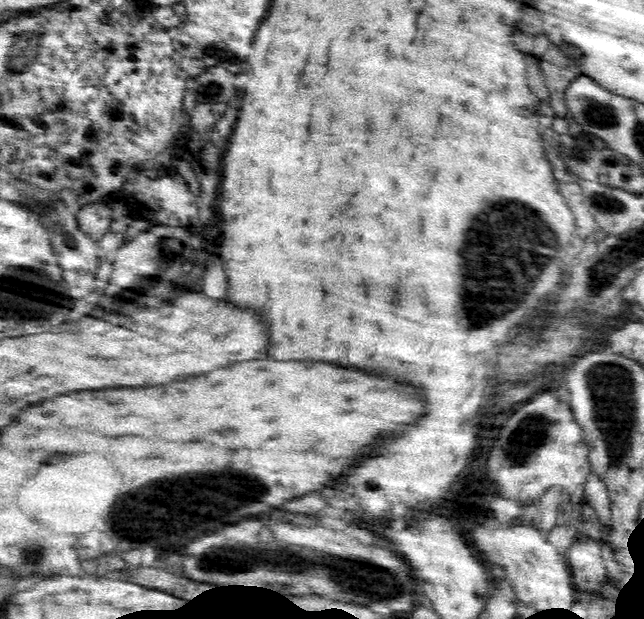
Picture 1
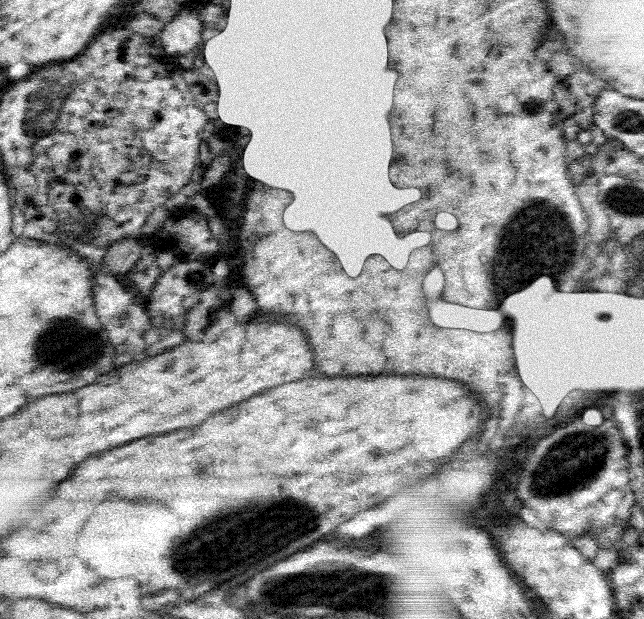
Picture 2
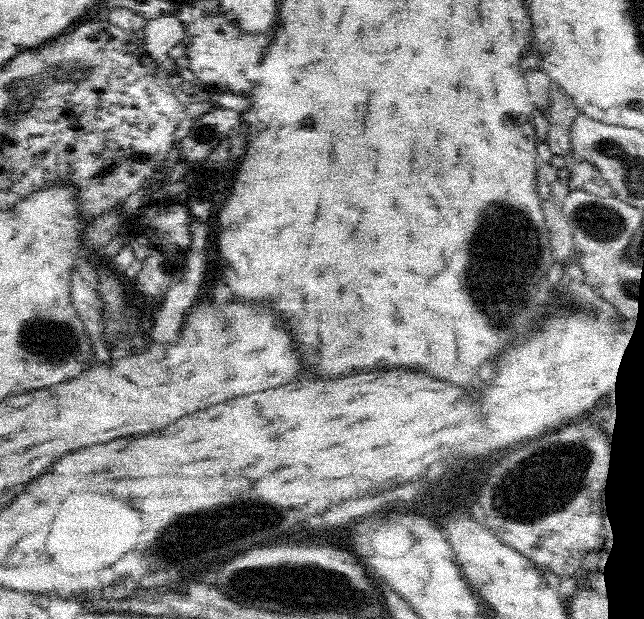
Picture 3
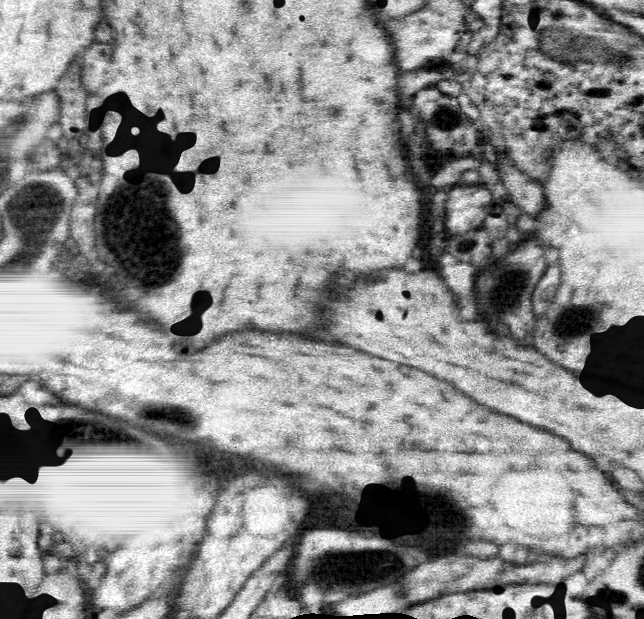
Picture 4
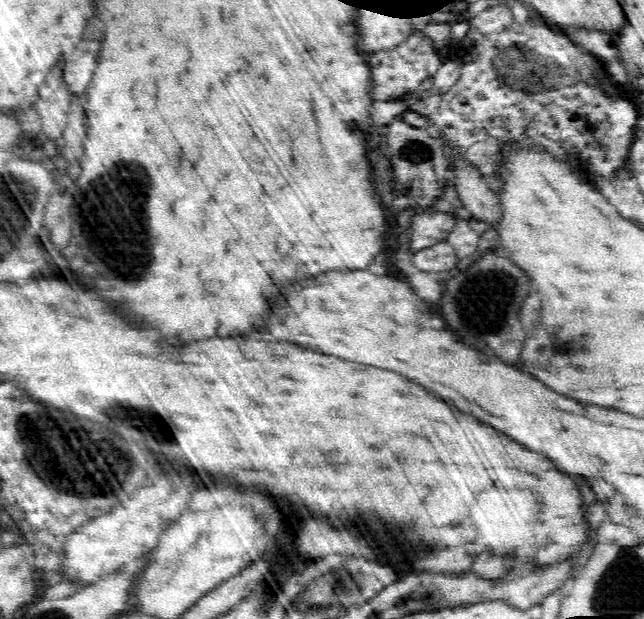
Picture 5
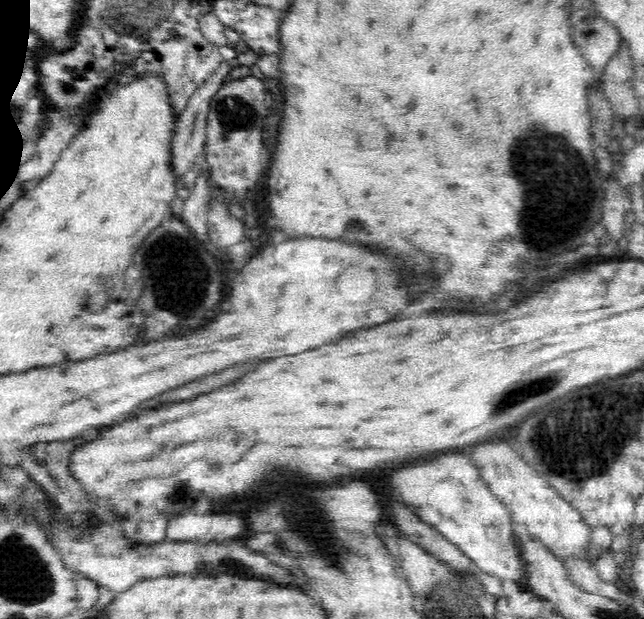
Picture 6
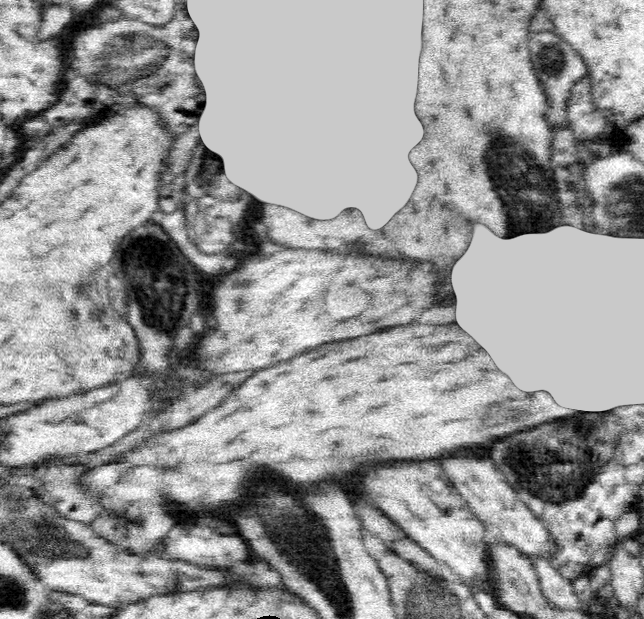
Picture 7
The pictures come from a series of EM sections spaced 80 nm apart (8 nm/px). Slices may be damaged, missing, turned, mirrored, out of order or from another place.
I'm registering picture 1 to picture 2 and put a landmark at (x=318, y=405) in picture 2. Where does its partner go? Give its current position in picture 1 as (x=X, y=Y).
(x=282, y=382)

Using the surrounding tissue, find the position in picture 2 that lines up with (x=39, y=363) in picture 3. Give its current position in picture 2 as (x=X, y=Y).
(x=62, y=368)

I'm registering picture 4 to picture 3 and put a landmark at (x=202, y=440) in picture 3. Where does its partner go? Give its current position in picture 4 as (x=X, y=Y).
(x=438, y=416)

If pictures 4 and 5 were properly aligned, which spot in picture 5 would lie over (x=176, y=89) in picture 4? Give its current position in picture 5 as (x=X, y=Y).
(x=164, y=89)

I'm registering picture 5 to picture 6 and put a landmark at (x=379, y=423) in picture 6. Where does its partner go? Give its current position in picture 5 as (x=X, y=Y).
(x=288, y=432)

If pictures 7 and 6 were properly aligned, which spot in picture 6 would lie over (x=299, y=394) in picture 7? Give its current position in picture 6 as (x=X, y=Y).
(x=326, y=381)

